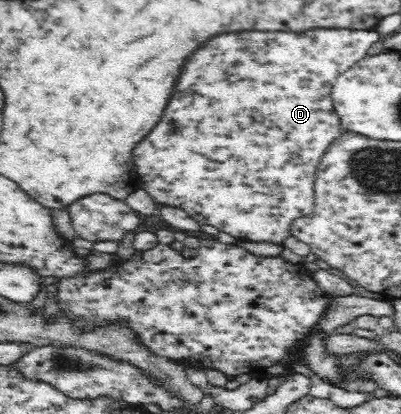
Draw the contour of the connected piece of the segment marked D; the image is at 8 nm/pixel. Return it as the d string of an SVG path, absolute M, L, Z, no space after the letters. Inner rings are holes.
M321 28L307 29L307 33L239 31L219 33L219 37L211 37L211 41L205 41L199 49L195 49L195 53L191 53L191 57L187 57L187 65L183 65L183 73L175 83L175 93L171 93L171 101L163 113L163 121L149 133L145 141L135 147L133 157L137 163L136 171L143 180L143 188L159 203L167 203L189 213L200 225L214 225L219 231L243 240L282 243L283 239L292 235L290 229L293 221L312 213L315 207L315 175L321 157L329 149L329 145L345 131L331 99L331 85L337 81L339 73L345 73L347 69L351 69L351 65L368 57L368 49L381 40L381 35L375 29Z

